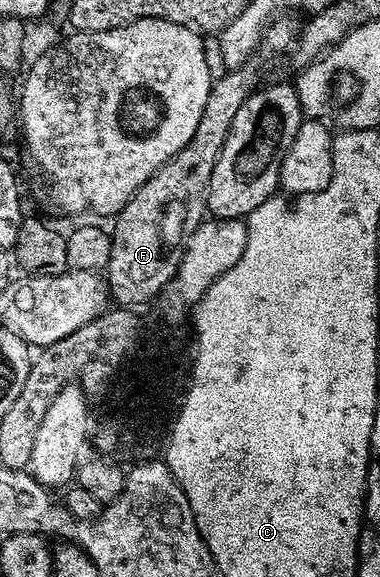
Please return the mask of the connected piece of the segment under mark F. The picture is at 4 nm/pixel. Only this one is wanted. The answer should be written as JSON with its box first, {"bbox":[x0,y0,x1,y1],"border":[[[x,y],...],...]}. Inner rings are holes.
{"bbox":[106,54,264,306],"border":[[[256,54],[242,66],[225,71],[225,76],[213,83],[210,98],[206,98],[194,138],[190,138],[170,162],[162,165],[134,193],[124,209],[116,213],[116,225],[110,228],[112,245],[106,279],[111,299],[117,305],[136,306],[132,304],[144,304],[159,297],[176,276],[178,266],[184,261],[190,234],[194,234],[209,215],[210,178],[214,166],[218,166],[218,154],[222,154],[222,146],[226,146],[234,114],[238,114],[238,106],[242,106],[245,98],[256,91],[263,72],[264,64]]]}

